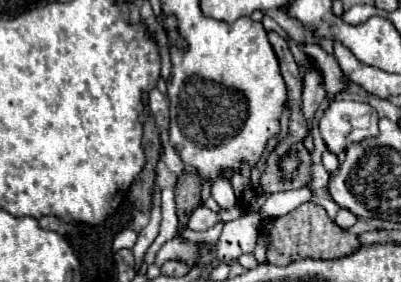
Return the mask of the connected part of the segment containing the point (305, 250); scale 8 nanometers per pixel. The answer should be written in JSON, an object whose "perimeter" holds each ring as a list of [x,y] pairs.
{"perimeter":[[[304,202],[302,206],[298,206],[296,210],[280,218],[262,218],[258,230],[268,242],[268,248],[266,248],[268,262],[278,264],[278,266],[286,266],[302,258],[336,260],[336,258],[354,254],[362,246],[356,234],[342,230],[334,220],[330,220],[326,210],[318,206],[316,202]]]}

